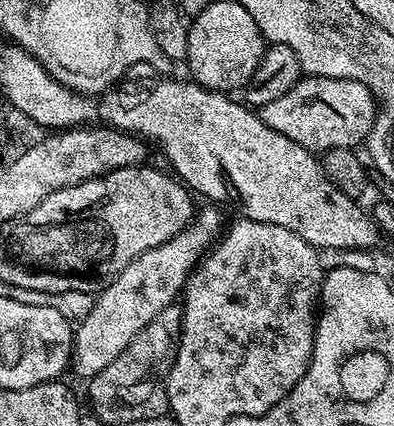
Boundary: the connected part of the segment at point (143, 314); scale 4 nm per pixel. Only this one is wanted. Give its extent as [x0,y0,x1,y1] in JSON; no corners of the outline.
[72,208,223,379]

